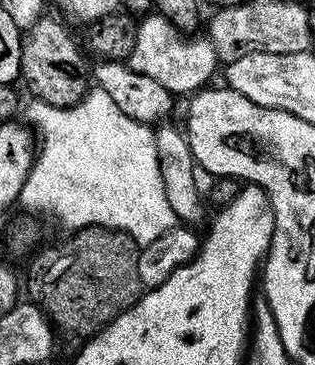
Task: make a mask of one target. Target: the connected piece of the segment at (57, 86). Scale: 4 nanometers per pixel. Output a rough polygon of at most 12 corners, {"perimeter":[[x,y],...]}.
{"perimeter":[[55,19],[26,32],[22,82],[51,107],[89,90],[89,63]]}

